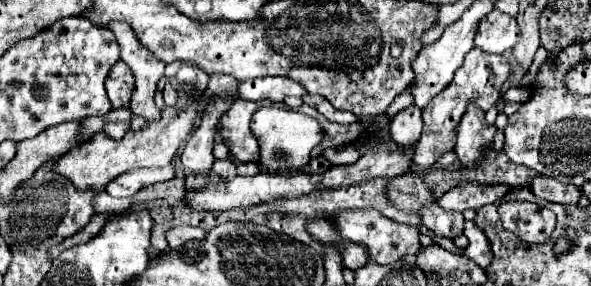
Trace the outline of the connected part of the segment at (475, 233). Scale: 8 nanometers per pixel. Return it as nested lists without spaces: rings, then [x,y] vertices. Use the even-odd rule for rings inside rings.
[[[466,222],[464,224],[464,236],[470,240],[470,244],[464,249],[465,256],[474,260],[482,268],[490,266],[492,250],[490,250],[490,242],[486,246],[484,232],[480,228],[476,228],[474,222]]]

